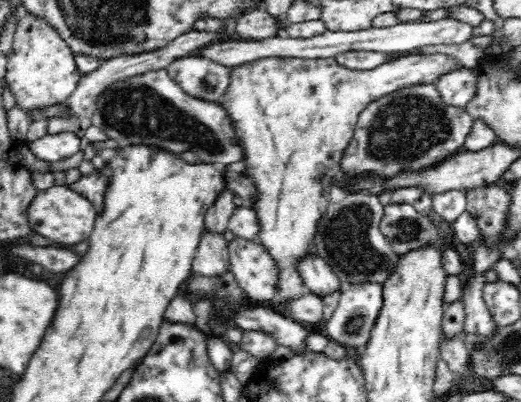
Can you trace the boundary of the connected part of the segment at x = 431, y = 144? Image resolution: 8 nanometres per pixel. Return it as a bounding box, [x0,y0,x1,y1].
[342,84,474,176]

